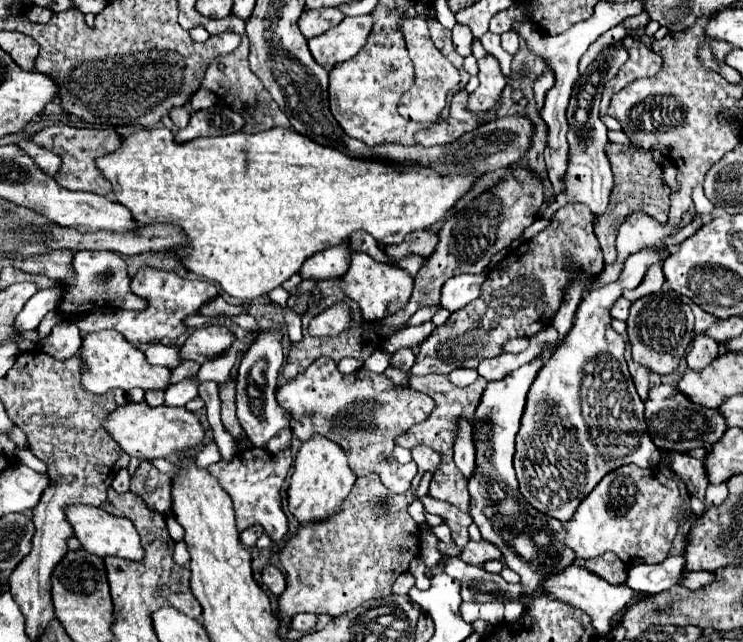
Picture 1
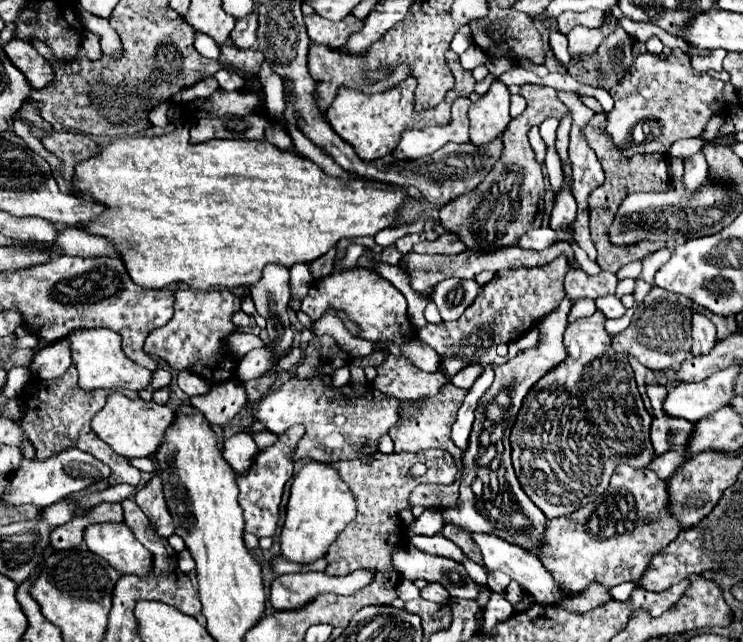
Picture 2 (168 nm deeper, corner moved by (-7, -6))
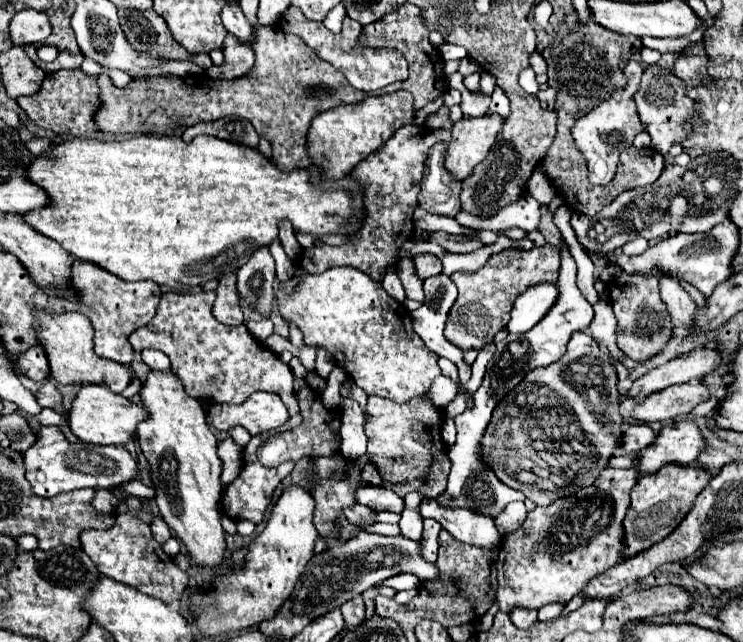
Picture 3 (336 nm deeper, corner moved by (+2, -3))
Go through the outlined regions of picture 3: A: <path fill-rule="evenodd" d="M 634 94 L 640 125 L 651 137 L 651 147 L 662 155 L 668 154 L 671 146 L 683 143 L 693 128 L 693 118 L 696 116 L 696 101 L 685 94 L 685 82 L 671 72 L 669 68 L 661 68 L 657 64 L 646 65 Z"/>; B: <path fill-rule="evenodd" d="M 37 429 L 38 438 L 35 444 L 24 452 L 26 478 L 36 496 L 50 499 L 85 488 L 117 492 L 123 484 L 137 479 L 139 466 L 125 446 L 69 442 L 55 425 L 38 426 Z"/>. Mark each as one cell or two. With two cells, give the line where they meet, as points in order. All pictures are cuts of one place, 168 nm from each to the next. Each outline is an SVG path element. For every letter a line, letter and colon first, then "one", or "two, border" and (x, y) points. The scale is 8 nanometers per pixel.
A: one
B: one

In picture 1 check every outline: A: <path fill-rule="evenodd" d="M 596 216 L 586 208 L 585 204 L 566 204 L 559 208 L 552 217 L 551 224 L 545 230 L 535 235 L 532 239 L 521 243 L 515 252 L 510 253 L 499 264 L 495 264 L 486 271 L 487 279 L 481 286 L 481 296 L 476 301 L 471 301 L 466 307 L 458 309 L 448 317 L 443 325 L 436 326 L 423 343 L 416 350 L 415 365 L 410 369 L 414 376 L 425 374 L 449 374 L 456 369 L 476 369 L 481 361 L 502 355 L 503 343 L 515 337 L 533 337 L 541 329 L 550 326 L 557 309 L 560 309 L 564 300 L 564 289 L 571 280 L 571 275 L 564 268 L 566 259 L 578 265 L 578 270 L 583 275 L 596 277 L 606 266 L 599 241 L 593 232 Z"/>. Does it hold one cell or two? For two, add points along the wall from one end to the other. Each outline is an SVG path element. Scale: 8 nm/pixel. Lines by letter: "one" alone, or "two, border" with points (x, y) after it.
A: one

